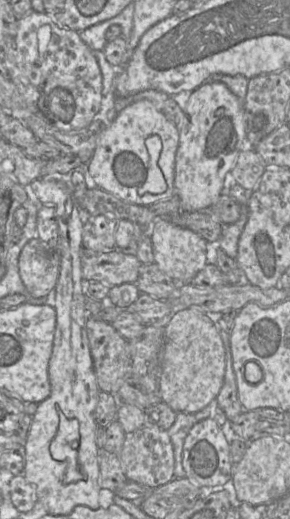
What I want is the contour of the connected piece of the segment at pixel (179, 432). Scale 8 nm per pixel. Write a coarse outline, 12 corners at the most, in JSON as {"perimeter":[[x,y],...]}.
{"perimeter":[[216,400],[196,413],[177,413],[167,430],[174,458],[174,478],[185,478],[182,449],[198,422],[210,418]]}

